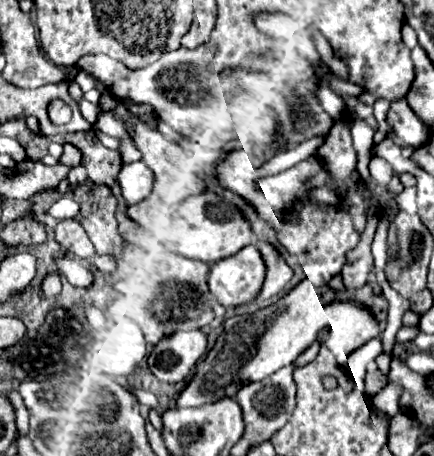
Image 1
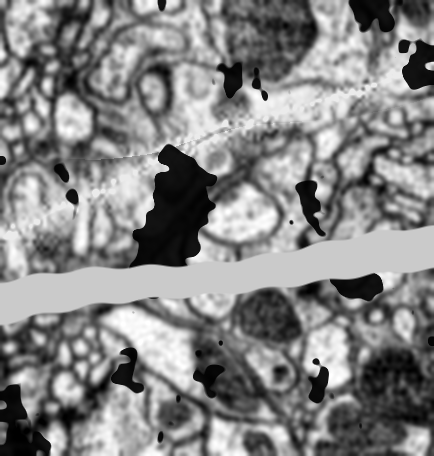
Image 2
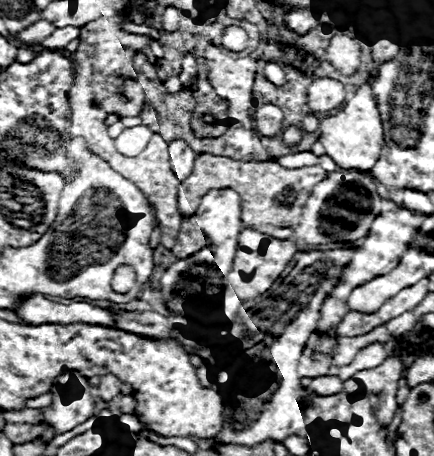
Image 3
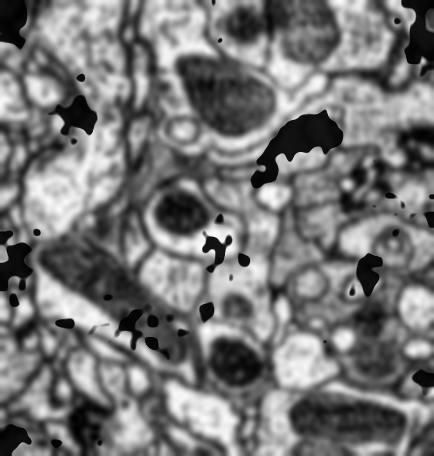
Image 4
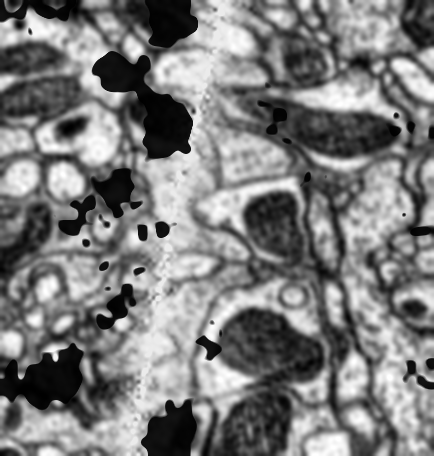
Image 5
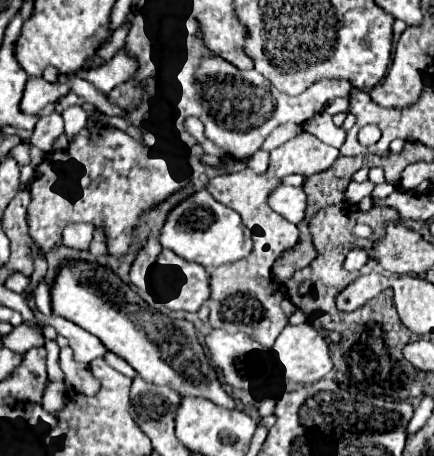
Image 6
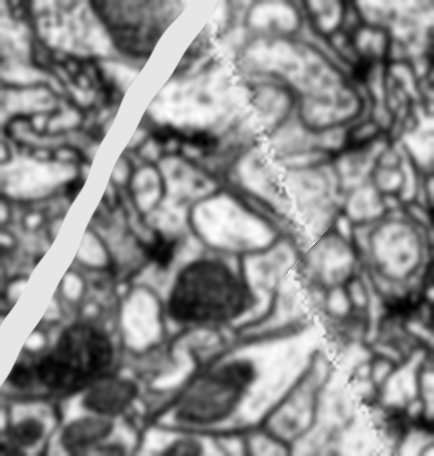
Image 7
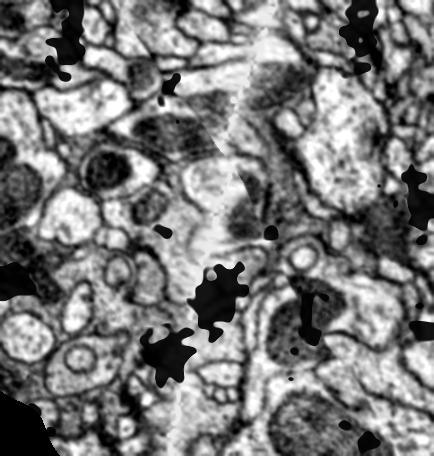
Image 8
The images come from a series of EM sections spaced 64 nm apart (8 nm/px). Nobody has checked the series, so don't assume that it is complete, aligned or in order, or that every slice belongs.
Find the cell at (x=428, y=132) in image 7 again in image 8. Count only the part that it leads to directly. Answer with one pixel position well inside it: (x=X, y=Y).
(x=431, y=176)

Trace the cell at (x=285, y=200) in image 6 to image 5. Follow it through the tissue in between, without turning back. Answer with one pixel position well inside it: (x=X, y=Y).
(x=191, y=264)

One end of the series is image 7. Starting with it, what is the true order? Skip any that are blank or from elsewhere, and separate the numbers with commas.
7, 2, 1, 6, 8, 4, 3, 5

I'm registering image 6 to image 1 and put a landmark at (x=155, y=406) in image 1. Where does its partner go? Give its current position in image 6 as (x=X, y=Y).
(x=266, y=412)

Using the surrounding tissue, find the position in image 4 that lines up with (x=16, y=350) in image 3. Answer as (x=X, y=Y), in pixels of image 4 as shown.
(x=100, y=27)

